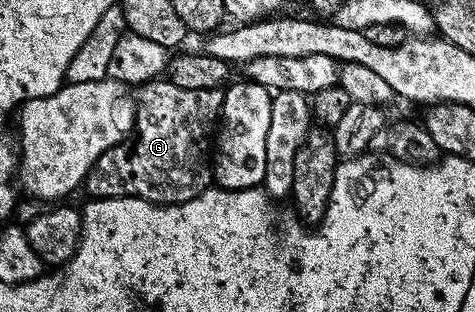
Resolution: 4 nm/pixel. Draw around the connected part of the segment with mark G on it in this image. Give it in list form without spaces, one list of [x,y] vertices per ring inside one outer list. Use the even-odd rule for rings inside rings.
[[[155,79],[147,81],[146,84],[137,86],[136,108],[134,111],[134,132],[125,143],[113,145],[108,151],[96,159],[96,163],[90,168],[90,173],[86,176],[84,189],[90,192],[91,198],[99,197],[139,197],[145,201],[150,201],[154,205],[179,205],[188,199],[196,199],[204,190],[212,185],[212,138],[216,133],[216,126],[219,124],[222,115],[222,89],[209,89],[208,91],[184,91],[184,87],[176,87],[169,79]]]

